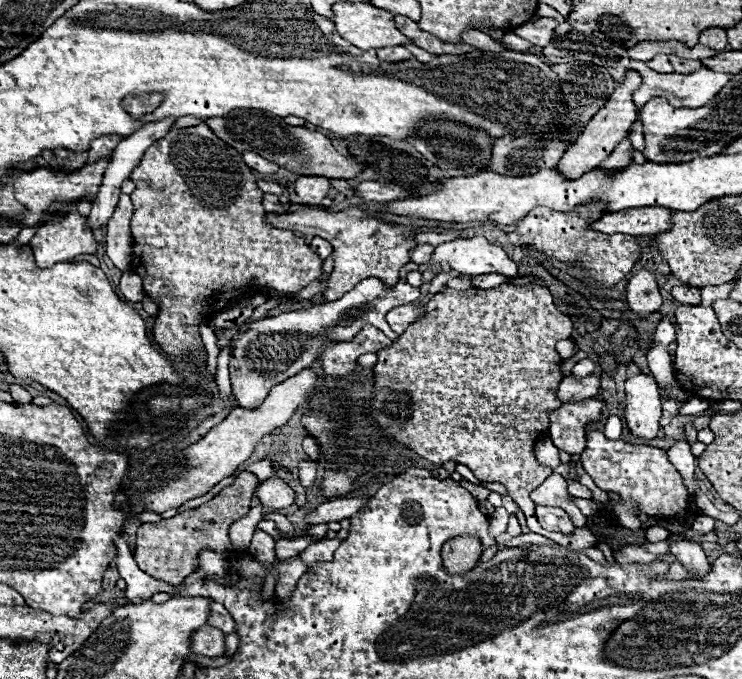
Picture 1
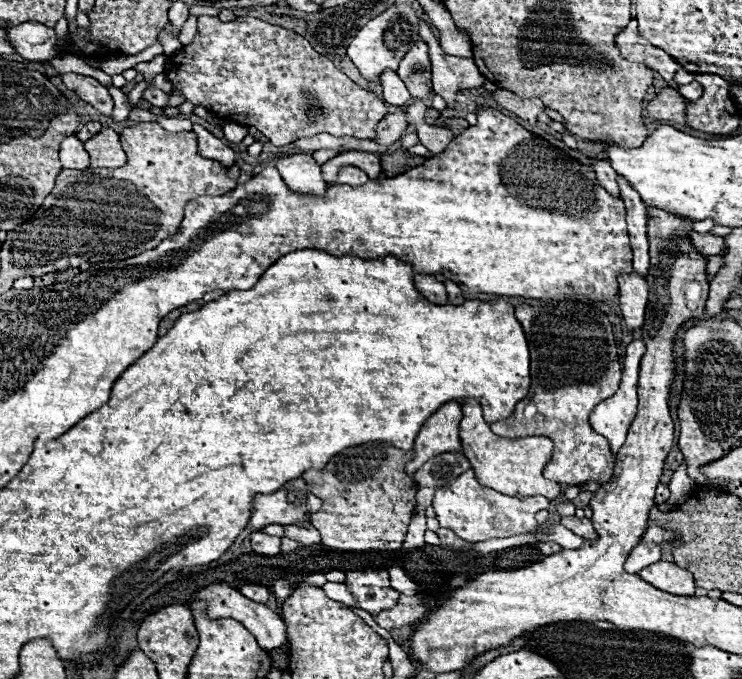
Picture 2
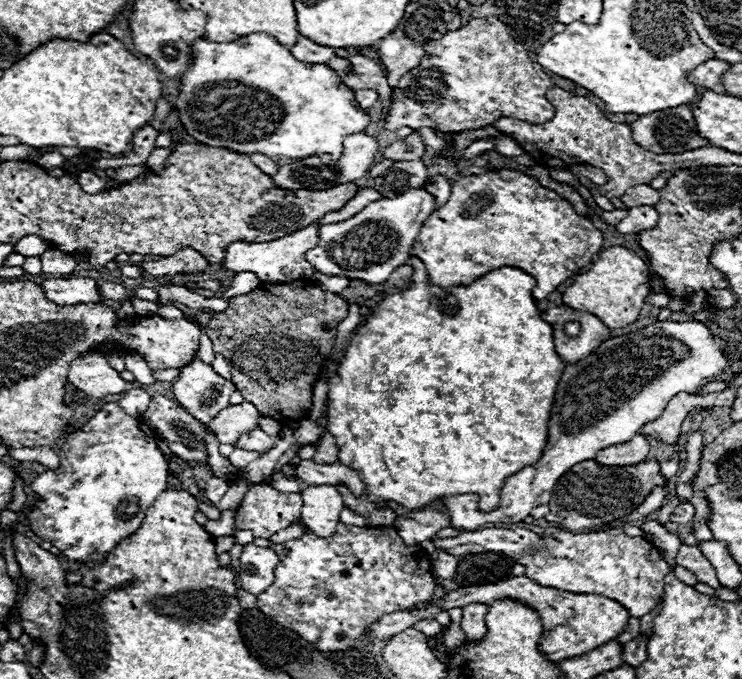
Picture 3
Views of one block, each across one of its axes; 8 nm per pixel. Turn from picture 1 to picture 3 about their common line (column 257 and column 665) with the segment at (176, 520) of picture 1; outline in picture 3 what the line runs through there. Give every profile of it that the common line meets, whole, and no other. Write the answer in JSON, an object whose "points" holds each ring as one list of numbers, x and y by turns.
{"points":[[644,460,636,466,600,466,598,462,580,462,572,466,556,484,556,490,548,502,548,522,556,522,566,530,592,530,602,524,610,524,632,514,656,486,666,486,668,480,660,474,656,460]]}

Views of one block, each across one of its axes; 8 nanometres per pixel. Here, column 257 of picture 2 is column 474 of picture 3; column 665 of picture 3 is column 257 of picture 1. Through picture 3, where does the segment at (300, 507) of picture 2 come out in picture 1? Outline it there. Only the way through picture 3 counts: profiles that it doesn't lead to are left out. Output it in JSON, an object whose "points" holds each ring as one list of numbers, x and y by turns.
{"points":[[366,278,334,302,302,308,296,312,282,312,274,318,264,318,240,328,240,332,232,336,232,358,228,364,232,396,236,398,238,406,246,410,258,408,272,386,284,382,286,378,292,378,304,368,310,368,318,360,320,352,324,350,322,336,324,336,324,346,346,342,354,338,362,330,362,326,370,324,378,326,390,340,396,340,398,336,392,334,384,316,392,308,416,302,418,298,420,290,410,286,404,278,400,278,398,284,392,288,378,278]]}

